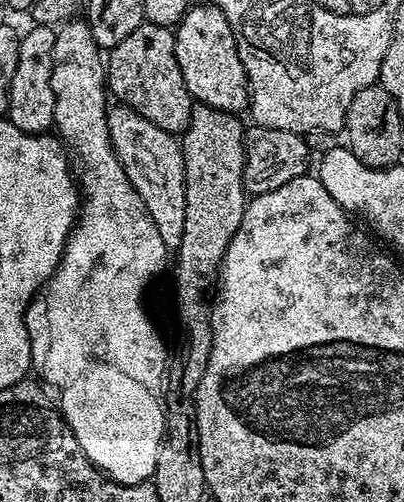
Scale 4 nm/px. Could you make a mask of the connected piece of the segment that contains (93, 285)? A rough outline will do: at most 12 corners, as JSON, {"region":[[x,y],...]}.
{"region":[[88,21],[57,30],[53,126],[79,179],[29,303],[33,366],[102,474],[148,482],[167,248],[107,128]]}

